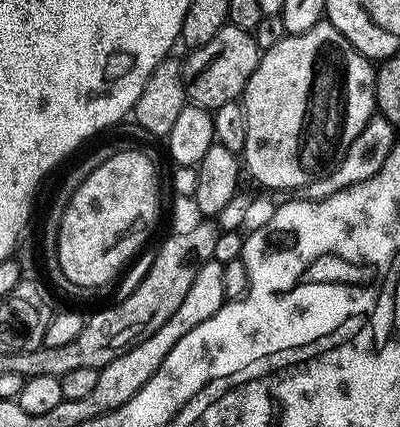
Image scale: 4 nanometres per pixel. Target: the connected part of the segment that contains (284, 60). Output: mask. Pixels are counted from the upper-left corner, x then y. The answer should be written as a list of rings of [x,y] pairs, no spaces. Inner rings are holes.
[[[322,20],[315,24],[315,28],[311,28],[307,32],[284,36],[273,47],[266,49],[261,54],[263,55],[261,59],[259,59],[260,57],[256,59],[251,76],[245,85],[245,93],[243,95],[245,119],[247,120],[243,166],[250,179],[257,180],[257,177],[261,174],[261,182],[263,185],[269,186],[268,188],[296,188],[306,186],[307,183],[314,182],[316,178],[324,178],[341,161],[341,157],[345,154],[345,148],[351,144],[351,140],[355,140],[355,136],[359,136],[359,132],[363,132],[363,124],[367,124],[367,120],[372,118],[375,113],[375,103],[373,100],[375,66],[374,63],[369,63],[349,41],[350,39],[346,35],[333,27],[332,22]]]

